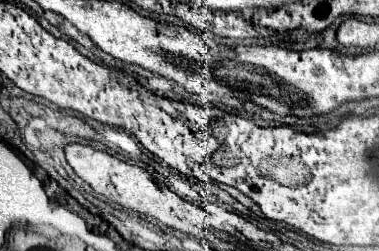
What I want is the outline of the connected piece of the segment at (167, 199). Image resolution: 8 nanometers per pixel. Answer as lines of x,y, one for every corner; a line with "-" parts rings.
68,143
64,145
64,155
68,165
74,169
74,173
86,181
96,193
100,193
102,197
106,197
108,201
114,201
118,205
122,205
124,209
132,209
136,213
142,213
150,219
160,221
166,227
178,229
186,235
202,235
202,225
204,225
204,211
196,205
192,205
192,219
190,217
190,203
180,199
176,193
172,193
166,185
158,183
148,171
124,163
122,159
106,153
106,151
98,151
90,145
82,145
82,143

